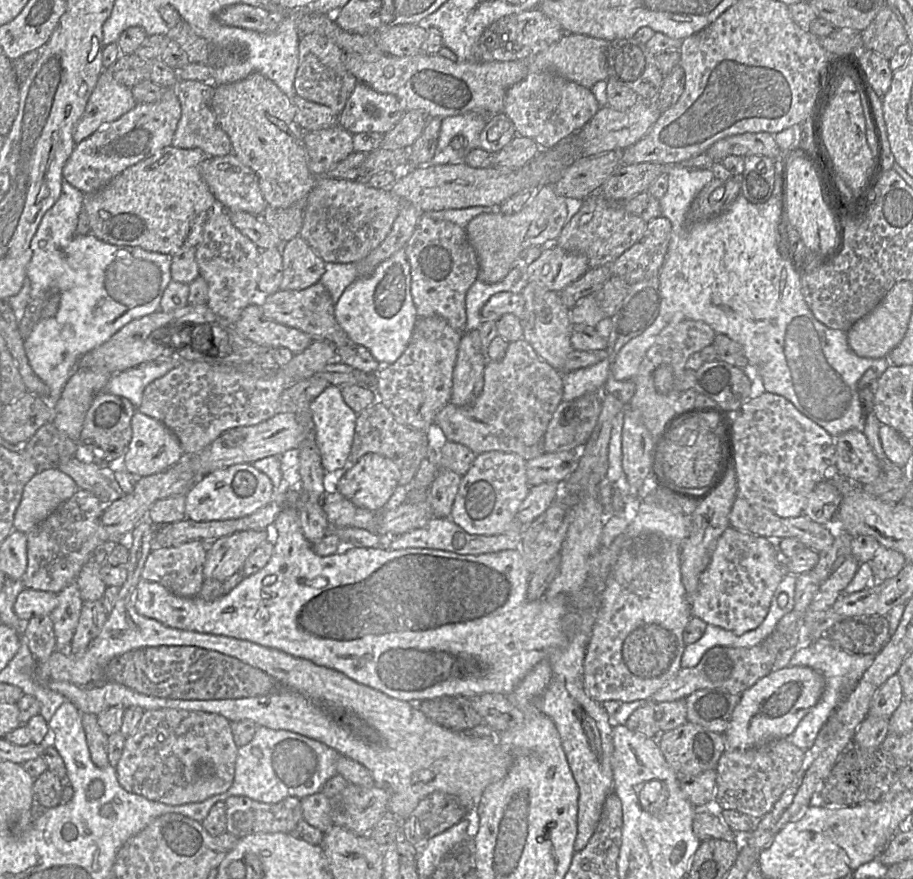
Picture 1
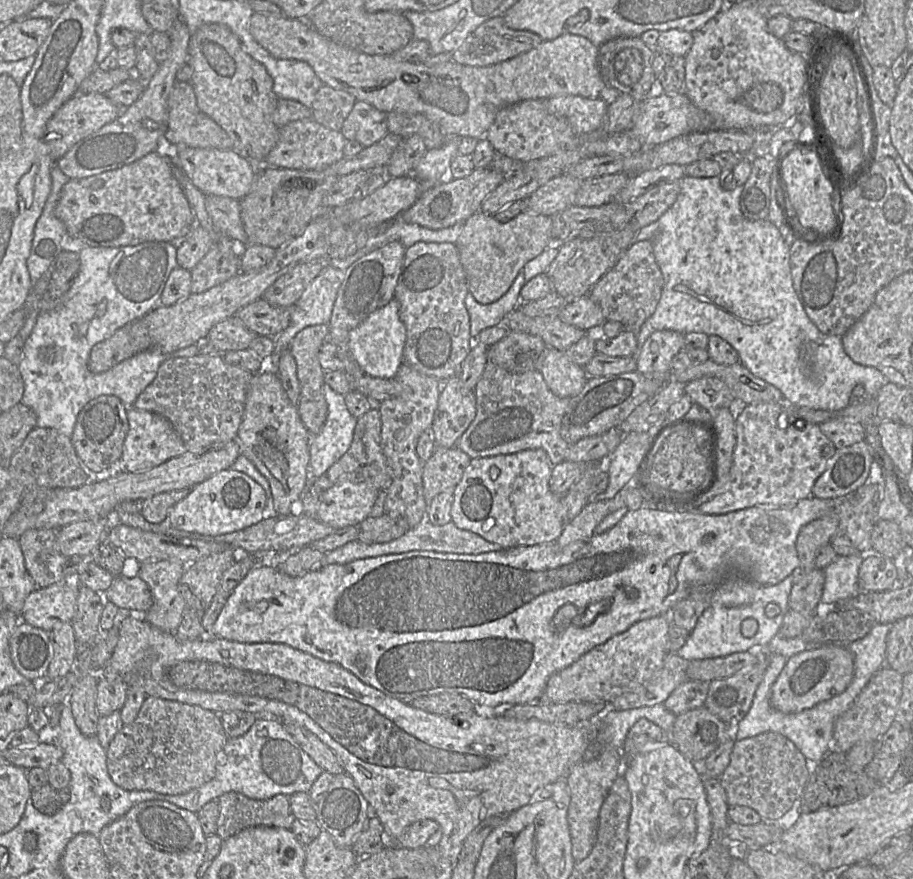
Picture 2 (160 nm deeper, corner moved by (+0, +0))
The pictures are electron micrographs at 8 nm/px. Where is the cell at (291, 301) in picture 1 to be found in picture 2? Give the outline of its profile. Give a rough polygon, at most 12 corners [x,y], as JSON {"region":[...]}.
{"region":[[259,298],[236,314],[258,336],[276,337],[290,307]]}

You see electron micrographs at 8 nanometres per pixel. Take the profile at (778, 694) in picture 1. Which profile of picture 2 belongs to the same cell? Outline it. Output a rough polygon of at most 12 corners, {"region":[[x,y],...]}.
{"region":[[825,644],[787,660],[771,705],[798,713],[843,693],[854,658]]}

